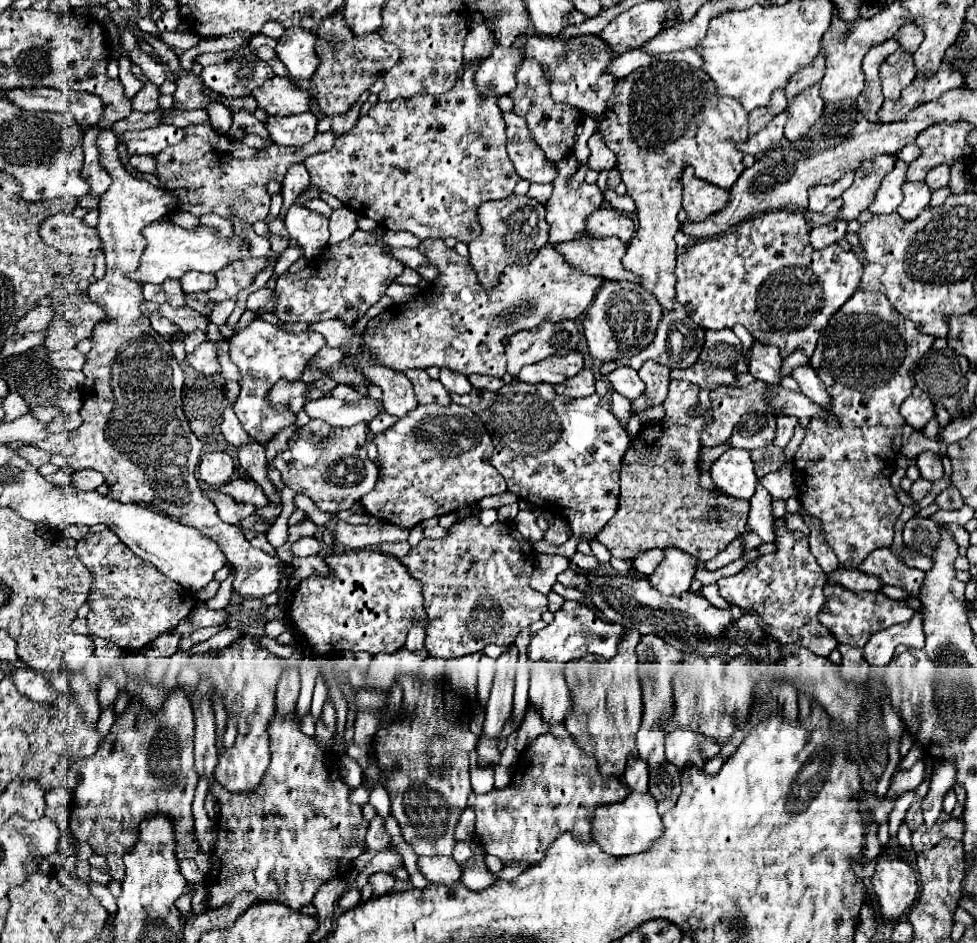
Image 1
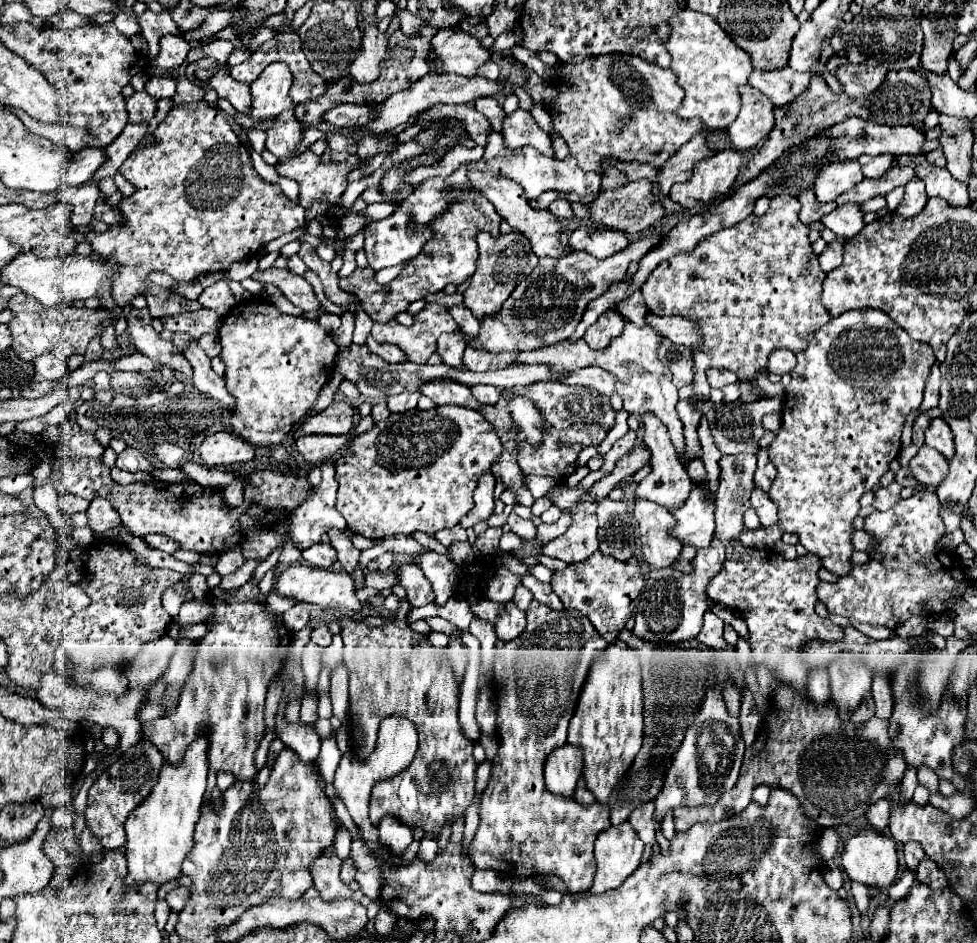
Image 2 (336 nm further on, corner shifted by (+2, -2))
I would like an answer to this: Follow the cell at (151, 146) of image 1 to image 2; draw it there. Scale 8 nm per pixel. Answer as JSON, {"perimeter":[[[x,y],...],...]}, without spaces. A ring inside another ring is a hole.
{"perimeter":[[[85,148],[73,154],[65,172],[65,186],[77,186],[93,178],[99,166],[105,164],[105,148]]]}

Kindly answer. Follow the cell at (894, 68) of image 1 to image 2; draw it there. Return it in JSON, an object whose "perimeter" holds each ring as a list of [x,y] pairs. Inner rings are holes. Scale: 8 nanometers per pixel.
{"perimeter":[[[847,64],[837,68],[837,78],[845,94],[849,94],[851,98],[869,96],[873,90],[877,90],[877,86],[881,86],[881,82],[885,82],[885,74],[885,66],[871,68],[865,64]]]}

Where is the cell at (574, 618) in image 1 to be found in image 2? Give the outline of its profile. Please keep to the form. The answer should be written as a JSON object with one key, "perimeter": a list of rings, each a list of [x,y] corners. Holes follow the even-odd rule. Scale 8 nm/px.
{"perimeter":[[[533,600],[527,610],[527,628],[509,642],[497,642],[493,690],[497,698],[497,736],[499,752],[493,760],[493,772],[487,788],[479,796],[479,828],[469,846],[469,858],[477,868],[491,868],[511,878],[533,878],[535,874],[557,874],[567,890],[589,890],[595,876],[593,842],[601,830],[611,826],[609,806],[577,804],[573,798],[561,798],[545,786],[543,764],[547,754],[565,744],[567,724],[575,712],[579,690],[599,650],[607,642],[593,630],[593,624],[577,610],[551,610]]]}

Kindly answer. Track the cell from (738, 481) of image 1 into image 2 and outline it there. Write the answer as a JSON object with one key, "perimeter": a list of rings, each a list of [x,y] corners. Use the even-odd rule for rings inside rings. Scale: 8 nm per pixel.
{"perimeter":[[[695,486],[685,502],[685,506],[673,512],[677,526],[671,530],[683,544],[693,544],[697,548],[707,548],[715,532],[715,500],[709,498],[705,486]]]}

